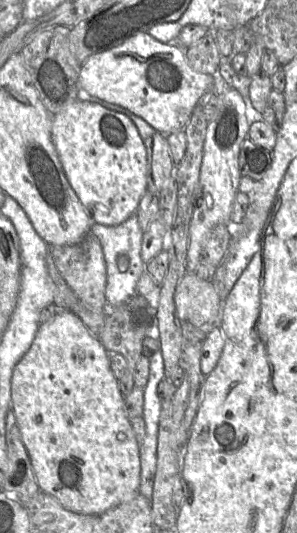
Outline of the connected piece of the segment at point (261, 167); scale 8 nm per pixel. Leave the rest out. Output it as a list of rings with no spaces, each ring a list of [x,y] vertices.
[[[249,138],[240,146],[238,166],[241,176],[260,181],[271,167],[272,151],[254,144]]]

